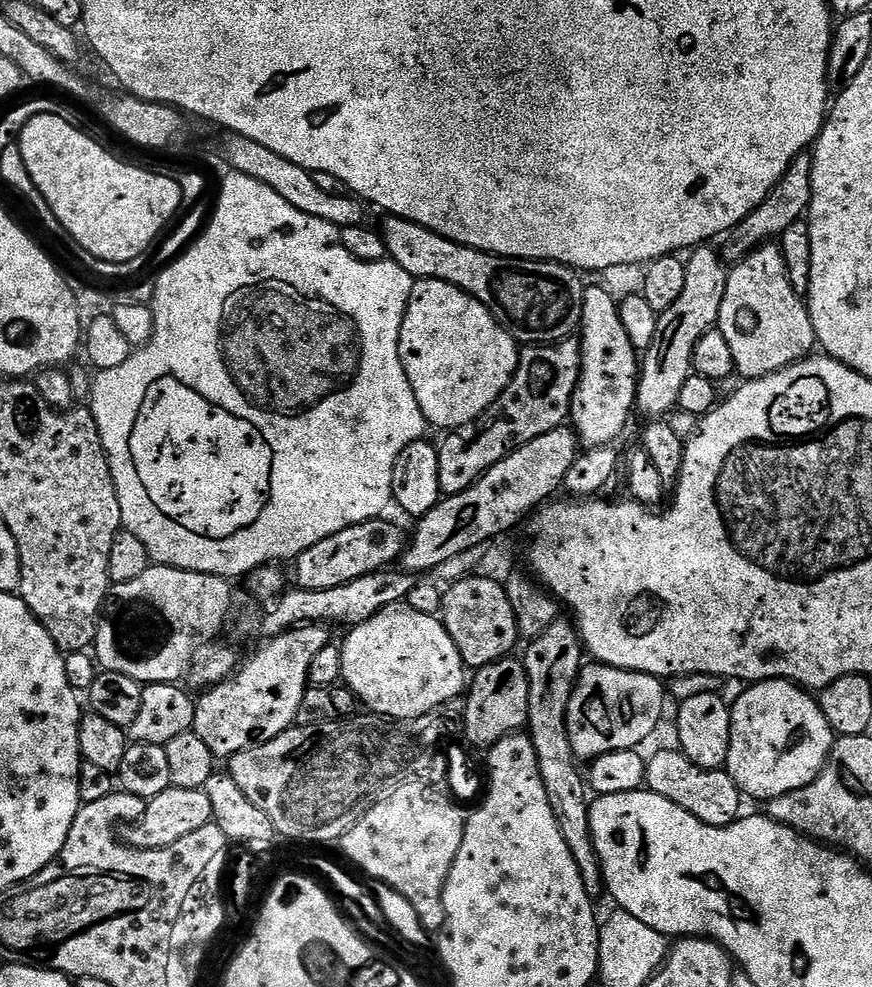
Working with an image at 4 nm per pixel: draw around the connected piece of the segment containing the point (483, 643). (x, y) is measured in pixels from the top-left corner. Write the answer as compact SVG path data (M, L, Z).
M473 574L462 580L449 583L444 588L444 607L442 609L444 629L454 638L460 657L469 669L479 670L490 666L504 657L513 655L517 650L516 640L521 639L518 622L514 618L514 606L510 606L507 587L499 579L483 574Z

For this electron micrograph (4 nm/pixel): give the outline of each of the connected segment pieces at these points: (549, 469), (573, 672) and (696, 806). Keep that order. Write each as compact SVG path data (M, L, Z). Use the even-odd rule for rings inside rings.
M568 426L550 430L550 434L542 434L542 438L534 438L534 442L526 442L526 446L502 458L502 462L498 462L498 466L494 466L482 478L478 478L478 482L474 482L458 494L444 496L440 503L434 506L434 510L430 510L415 521L416 533L413 536L411 533L410 543L404 549L402 568L405 572L426 574L454 554L461 554L478 546L479 543L508 534L515 524L522 523L528 515L529 519L537 509L549 503L557 495L556 491L560 492L563 489L566 474L581 452L580 438Z
M557 618L539 638L527 645L528 649L522 653L524 669L528 675L528 722L527 735L532 737L532 745L538 754L538 764L542 774L542 782L546 786L546 794L550 798L550 806L556 815L558 826L562 830L562 838L566 838L566 846L574 854L574 862L578 862L578 870L582 874L582 882L586 886L588 895L599 898L605 895L604 872L600 868L600 859L592 841L590 830L590 789L586 783L585 773L576 759L574 750L570 746L568 733L568 707L570 698L576 689L576 682L580 679L582 669L586 664L586 649L581 641L580 633L571 619Z
M679 750L673 752L656 752L647 757L646 788L649 792L656 792L662 798L682 806L694 818L706 822L710 826L726 826L741 819L740 800L742 793L740 787L732 781L727 771L719 768L706 769L690 762L684 753Z

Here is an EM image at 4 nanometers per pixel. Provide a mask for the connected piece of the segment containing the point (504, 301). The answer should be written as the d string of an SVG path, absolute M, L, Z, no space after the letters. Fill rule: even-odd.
M391 214L383 217L384 225L378 231L384 237L388 256L395 264L402 266L406 274L416 280L441 280L469 292L478 302L492 311L492 316L507 326L513 340L524 346L534 344L555 344L557 340L569 339L579 329L582 318L585 281L580 281L581 273L566 264L554 264L551 260L514 260L510 256L496 256L465 244L454 242L421 224L410 222L401 216Z

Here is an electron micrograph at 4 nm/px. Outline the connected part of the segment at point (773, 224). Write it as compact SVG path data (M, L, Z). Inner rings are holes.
M801 154L788 167L776 189L739 226L732 229L730 235L723 241L725 244L724 248L722 247L722 255L725 261L741 261L753 248L758 248L761 244L780 237L787 228L801 223L805 219L811 201L812 157L808 154Z

